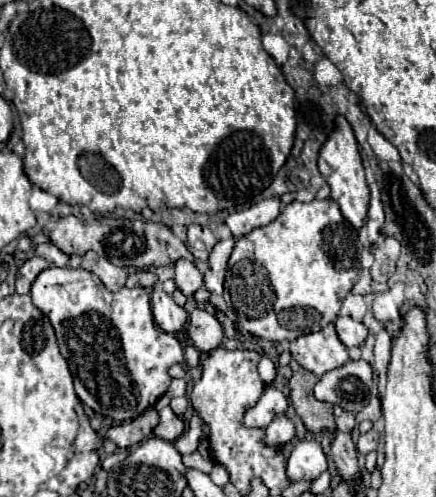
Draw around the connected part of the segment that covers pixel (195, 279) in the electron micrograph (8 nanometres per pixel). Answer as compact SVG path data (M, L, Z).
M180 259L176 263L176 285L178 289L186 295L186 297L192 297L196 289L200 289L204 285L202 281L202 273L186 259Z

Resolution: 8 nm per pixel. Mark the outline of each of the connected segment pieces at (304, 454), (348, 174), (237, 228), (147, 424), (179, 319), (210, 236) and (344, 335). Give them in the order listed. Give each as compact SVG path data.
M300 439L294 443L292 453L288 457L288 467L286 467L288 479L292 479L292 481L316 479L326 469L328 469L326 455L318 441Z
M338 115L334 123L336 123L336 127L330 131L328 139L324 141L324 145L320 149L318 169L320 169L322 177L326 179L326 183L330 185L332 199L340 205L342 215L356 229L360 229L364 219L366 219L366 211L368 211L368 203L370 203L370 189L368 189L368 183L366 183L366 177L364 177L364 167L362 167L358 143L356 143L356 137L352 133L350 123L342 115Z
M270 197L270 199L264 199L244 211L236 211L236 213L228 215L226 225L230 227L234 237L242 237L256 227L264 227L264 225L272 223L280 215L280 207L282 207L280 199Z
M150 407L148 411L144 411L142 415L132 419L130 423L122 423L122 425L116 425L116 427L108 429L106 437L110 441L114 441L120 449L126 449L126 447L132 447L132 445L140 443L142 439L152 437L152 431L158 425L158 421L160 421L158 411L154 407Z
M156 283L154 285L154 291L152 291L152 313L154 313L154 321L156 325L162 329L162 331L168 331L168 333L176 333L184 327L186 323L186 311L182 307L176 305L176 301L164 293L162 289L162 283Z
M202 225L188 227L188 249L200 263L208 261L208 255L214 249L214 245L216 245L216 237L208 227Z
M338 317L334 321L334 325L336 325L340 341L346 347L362 347L364 345L364 341L368 337L368 329L364 327L364 323L354 321L352 317Z

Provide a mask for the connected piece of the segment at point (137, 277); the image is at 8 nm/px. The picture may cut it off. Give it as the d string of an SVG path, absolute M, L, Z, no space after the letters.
M152 271L132 273L126 281L126 287L152 287L156 283L156 275Z

